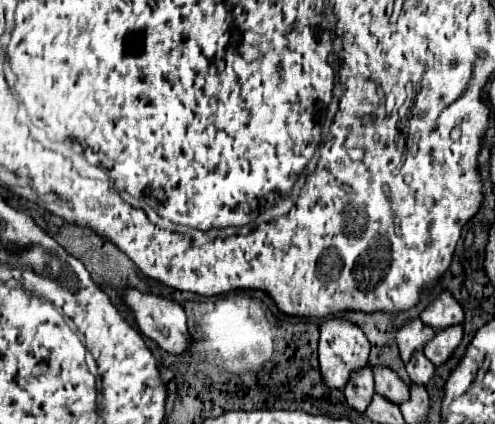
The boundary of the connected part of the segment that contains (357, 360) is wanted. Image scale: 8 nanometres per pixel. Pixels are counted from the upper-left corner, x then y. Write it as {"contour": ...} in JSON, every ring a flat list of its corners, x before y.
{"contour":[[342,318,324,320,324,324,320,326,318,360,320,360,322,382,326,388,344,390,350,376,368,364,368,354,370,354,370,342,368,338,364,338,364,332,358,326,352,326,352,322]]}

